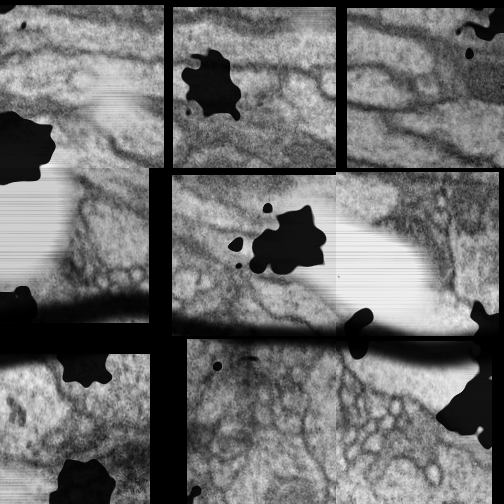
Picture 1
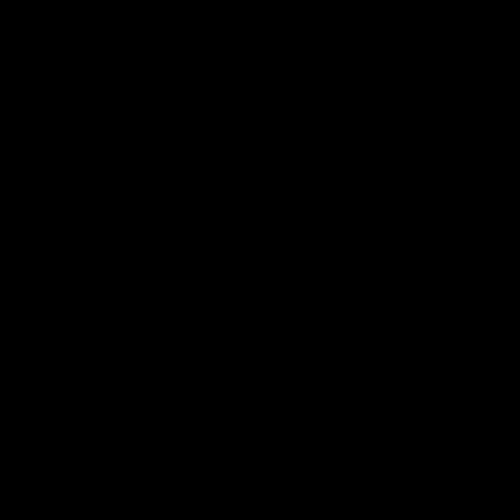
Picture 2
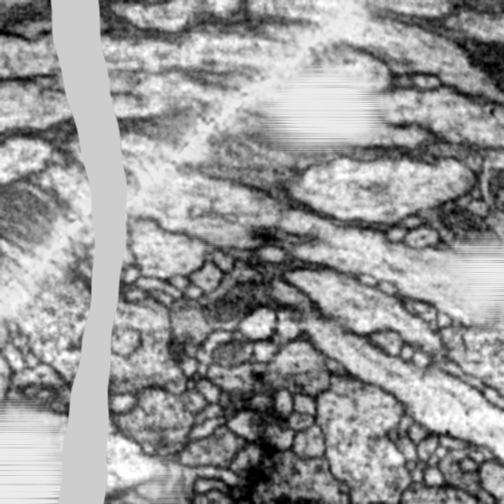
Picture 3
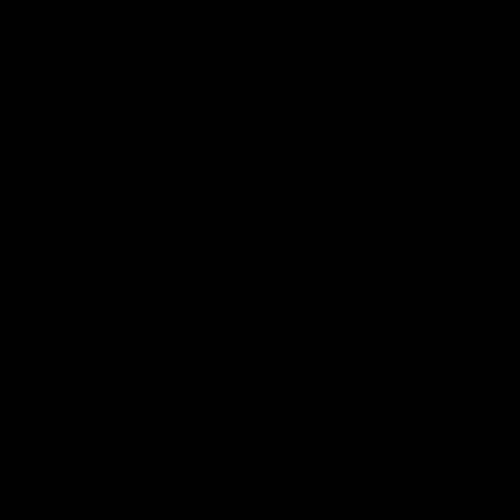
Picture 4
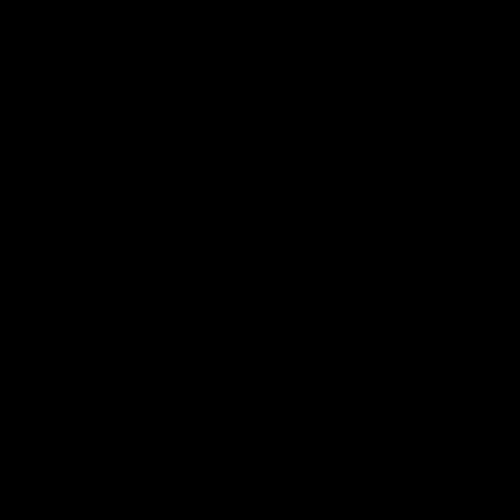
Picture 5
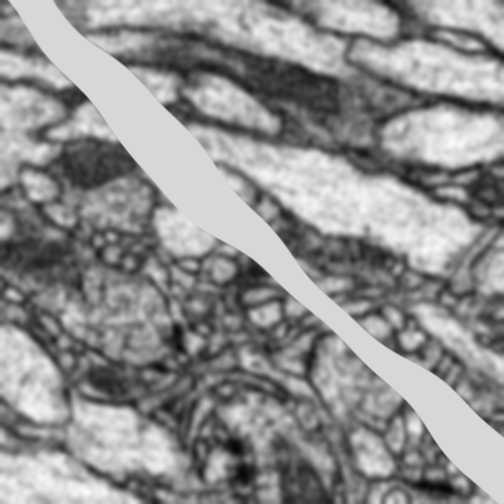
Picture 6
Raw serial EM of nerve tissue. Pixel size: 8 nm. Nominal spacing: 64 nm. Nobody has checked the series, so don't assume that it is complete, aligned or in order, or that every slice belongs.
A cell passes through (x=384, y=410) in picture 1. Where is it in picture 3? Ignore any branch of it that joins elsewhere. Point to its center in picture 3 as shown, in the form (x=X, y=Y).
(x=427, y=448)

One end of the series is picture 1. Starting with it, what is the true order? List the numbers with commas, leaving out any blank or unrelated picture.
1, 3, 6

